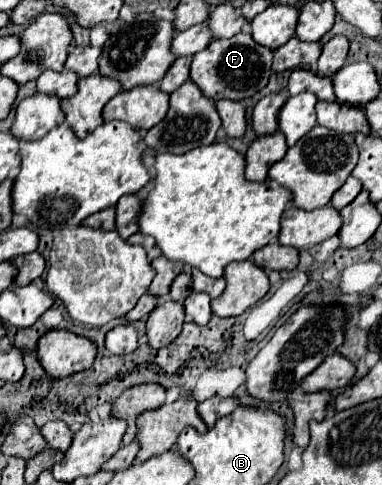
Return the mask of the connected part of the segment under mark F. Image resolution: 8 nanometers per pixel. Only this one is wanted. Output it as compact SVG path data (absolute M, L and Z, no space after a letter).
M239 33L231 39L213 39L207 49L199 51L191 65L191 81L197 83L209 99L249 99L263 89L271 75L273 51L257 45L249 33Z

